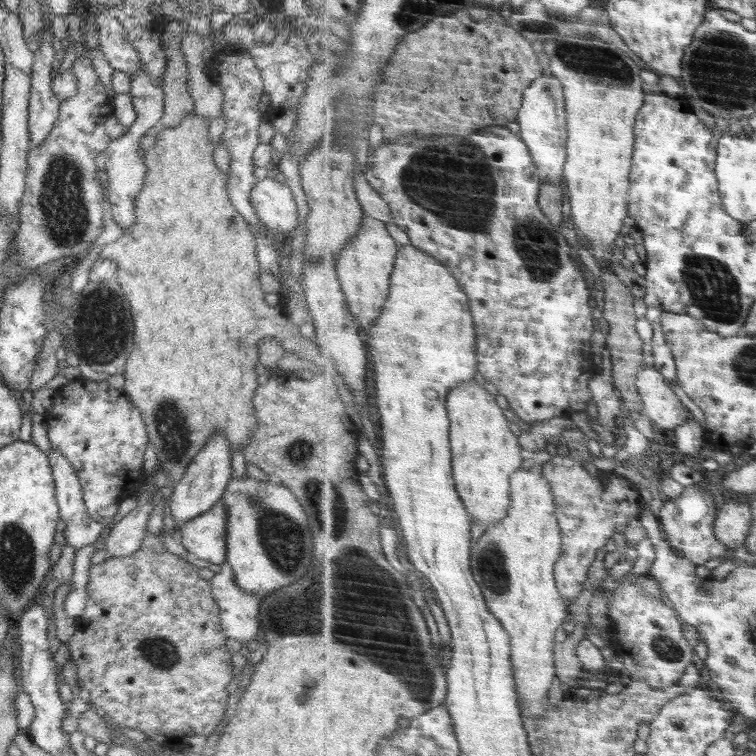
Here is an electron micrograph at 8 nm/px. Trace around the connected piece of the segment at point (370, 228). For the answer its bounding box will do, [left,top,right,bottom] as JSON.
[337,217,401,326]

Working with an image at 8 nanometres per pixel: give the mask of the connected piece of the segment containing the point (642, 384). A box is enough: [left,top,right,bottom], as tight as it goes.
[639,367,690,435]

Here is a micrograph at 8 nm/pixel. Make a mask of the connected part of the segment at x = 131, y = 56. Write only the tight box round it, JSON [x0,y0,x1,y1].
[95,13,143,74]

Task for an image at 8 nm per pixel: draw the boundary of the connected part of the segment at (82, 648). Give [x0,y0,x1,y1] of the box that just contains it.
[68,531,238,744]

